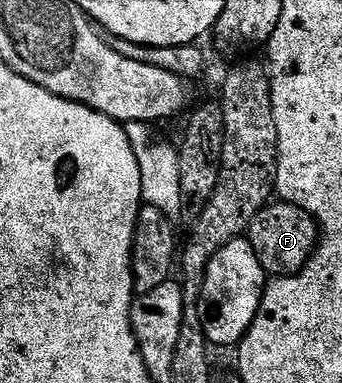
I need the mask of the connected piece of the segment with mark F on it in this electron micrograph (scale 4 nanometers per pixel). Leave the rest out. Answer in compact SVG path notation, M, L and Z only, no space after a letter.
M270 202L260 208L249 223L247 239L255 250L255 258L259 258L259 266L263 266L266 274L273 278L293 276L313 257L319 229L316 220L308 216L302 208L284 202Z

